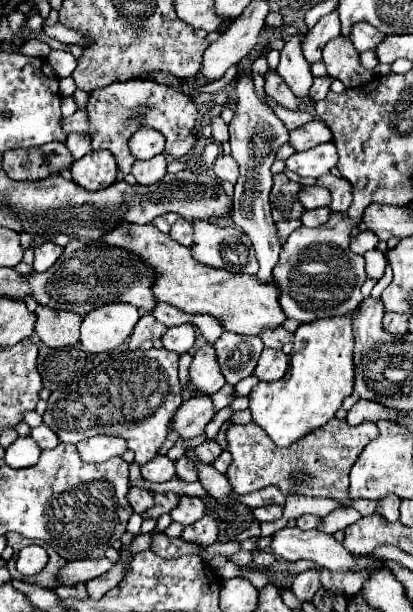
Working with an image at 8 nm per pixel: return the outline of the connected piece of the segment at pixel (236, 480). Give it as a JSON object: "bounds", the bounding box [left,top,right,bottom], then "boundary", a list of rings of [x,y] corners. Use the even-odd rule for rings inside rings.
{"bounds":[226,418,376,516],"boundary":[[[332,418],[326,422],[326,426],[310,432],[296,444],[288,448],[278,448],[274,446],[274,442],[270,442],[270,438],[266,438],[264,430],[258,430],[258,426],[254,424],[230,426],[226,430],[226,438],[230,444],[228,450],[232,454],[232,464],[226,476],[236,494],[250,494],[272,484],[278,486],[284,496],[298,494],[314,498],[332,498],[344,508],[354,508],[362,516],[370,516],[374,514],[376,502],[364,498],[352,500],[348,496],[348,474],[364,446],[370,442],[370,438],[376,438],[376,430],[376,424],[370,422],[350,426],[346,420]]]}

